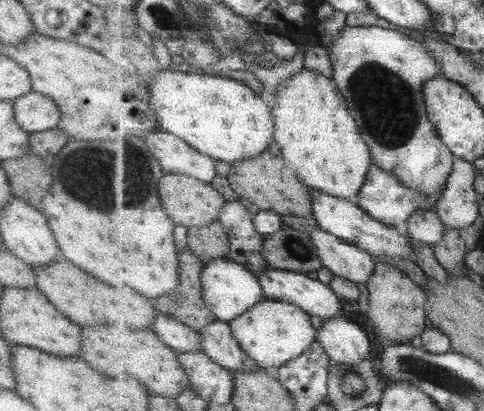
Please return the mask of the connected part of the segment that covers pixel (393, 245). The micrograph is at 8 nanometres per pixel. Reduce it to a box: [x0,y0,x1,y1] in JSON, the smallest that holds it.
[311,187,416,261]

